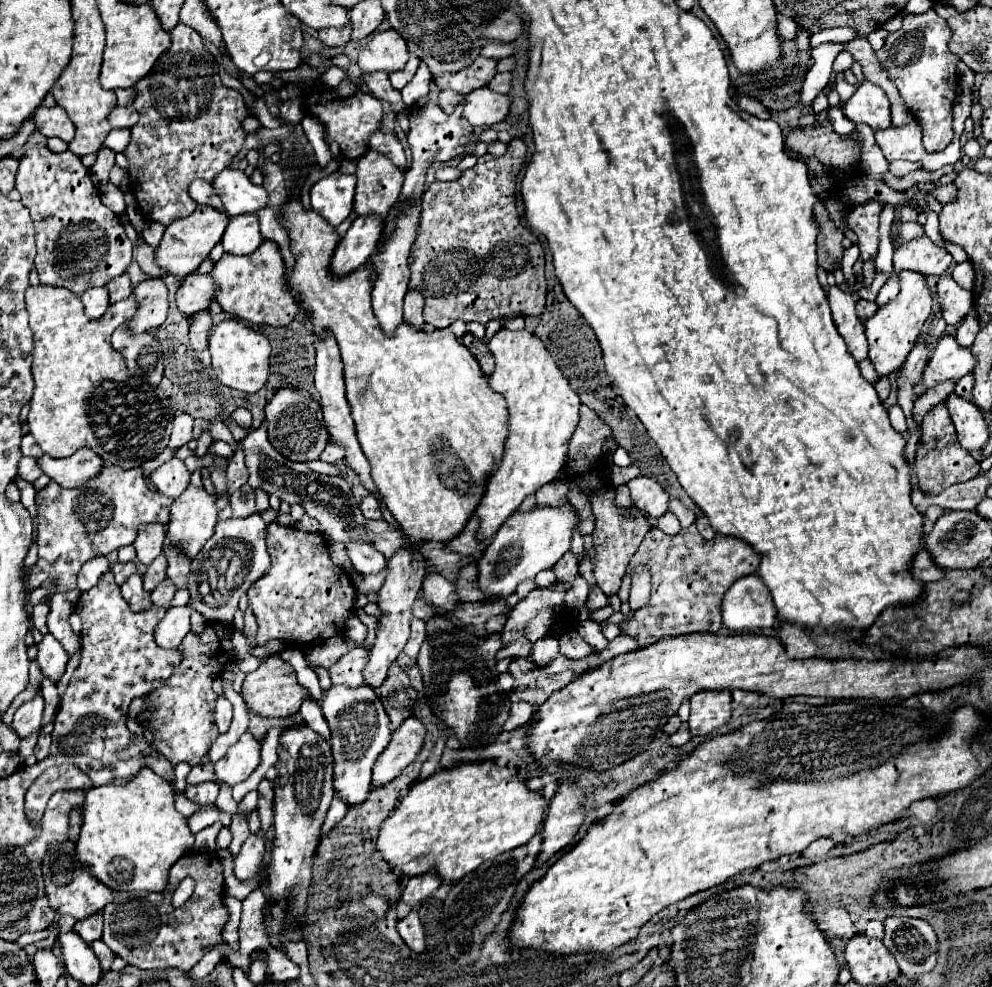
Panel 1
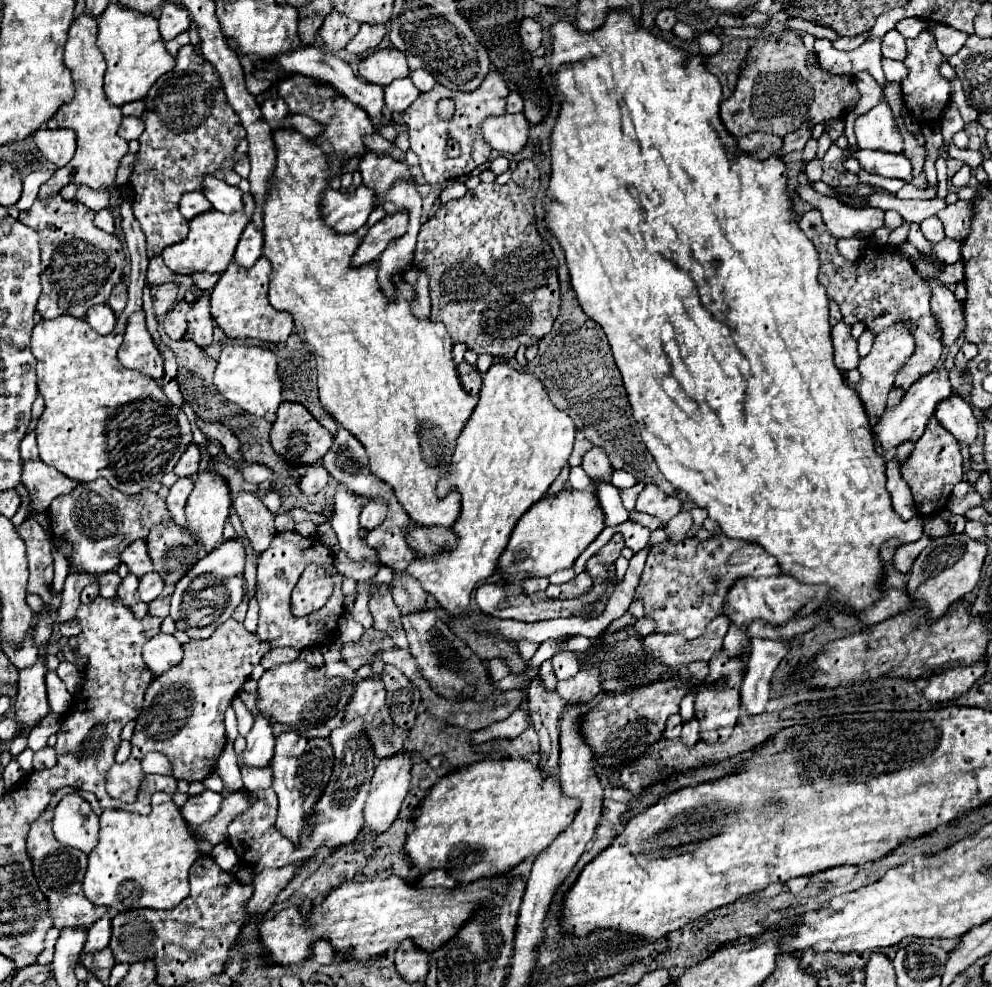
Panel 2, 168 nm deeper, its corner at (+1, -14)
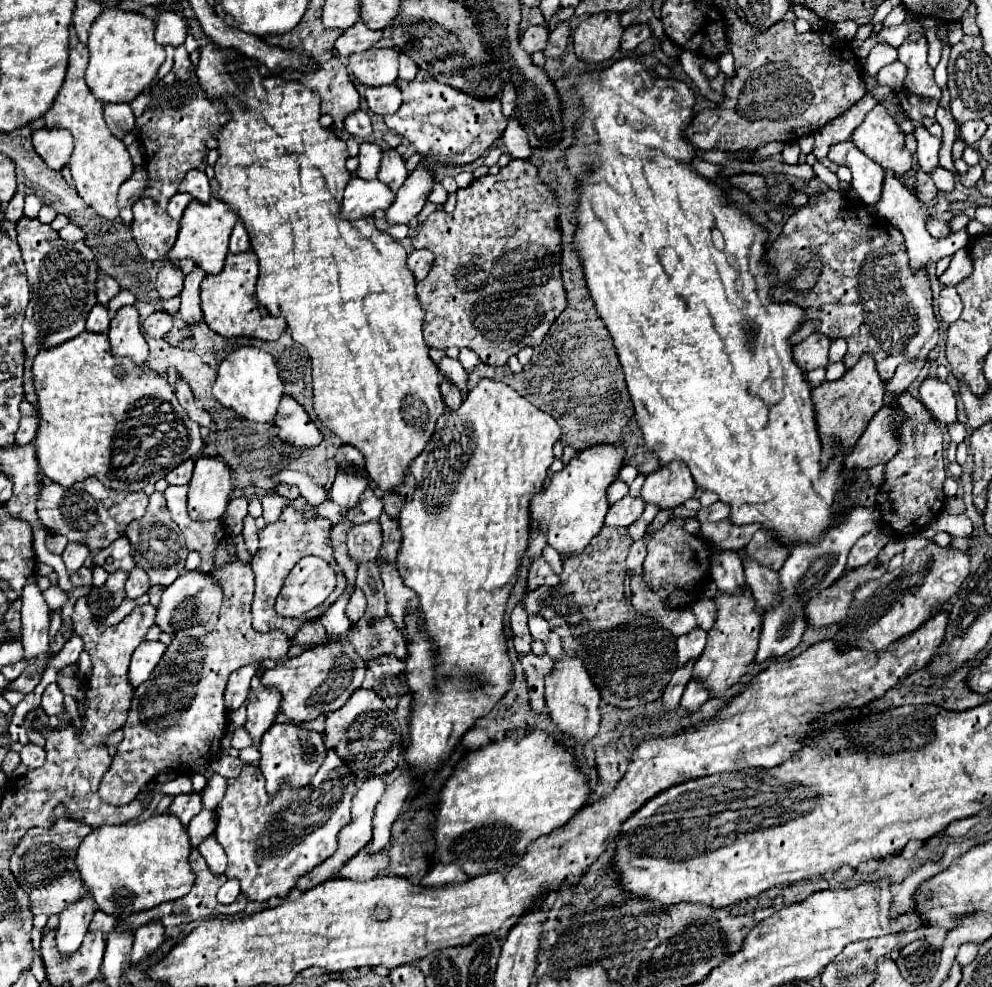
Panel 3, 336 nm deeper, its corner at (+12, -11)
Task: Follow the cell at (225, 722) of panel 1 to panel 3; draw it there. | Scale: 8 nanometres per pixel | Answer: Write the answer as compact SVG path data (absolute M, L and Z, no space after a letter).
M212 775L212 779L208 781L206 789L202 791L202 805L204 809L210 809L214 811L218 807L218 803L222 801L224 797L224 789L226 789L226 779L220 777L220 775Z

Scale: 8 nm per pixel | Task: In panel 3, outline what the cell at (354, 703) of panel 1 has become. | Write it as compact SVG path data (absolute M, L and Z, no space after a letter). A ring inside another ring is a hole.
M336 753L326 755L318 773L298 793L292 793L292 787L284 783L274 797L266 793L260 769L256 765L244 765L242 773L228 781L226 795L216 809L218 823L214 837L228 857L226 877L240 881L240 893L246 895L248 901L264 903L272 897L288 897L300 877L310 873L336 851L338 833L350 821L354 793L356 779L348 765L336 757ZM284 815L302 815L300 825L304 825L304 819L308 819L308 825L302 827L302 833L290 839L292 847L286 847L286 843L276 839L276 829L280 825L292 825L284 821Z

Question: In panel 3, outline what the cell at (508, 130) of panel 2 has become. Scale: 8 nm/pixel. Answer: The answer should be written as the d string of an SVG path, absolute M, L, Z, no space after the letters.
M508 119L508 127L506 127L502 139L504 139L504 147L508 149L512 159L524 159L526 161L532 157L532 147L528 143L528 135L520 127L518 121Z

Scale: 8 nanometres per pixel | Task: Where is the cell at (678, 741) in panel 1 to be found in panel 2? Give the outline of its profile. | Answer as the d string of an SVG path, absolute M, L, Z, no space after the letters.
M695 718L683 724L683 738L689 740L689 742L685 742L687 746L693 746L691 742L697 742L699 740L699 724L697 724Z

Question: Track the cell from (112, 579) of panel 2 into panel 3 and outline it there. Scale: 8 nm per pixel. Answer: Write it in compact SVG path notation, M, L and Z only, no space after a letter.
M80 567L76 573L70 575L70 581L72 581L74 585L90 585L90 583L92 583L92 569Z

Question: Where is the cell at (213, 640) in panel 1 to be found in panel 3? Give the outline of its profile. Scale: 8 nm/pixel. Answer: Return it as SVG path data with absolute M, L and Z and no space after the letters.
M236 559L232 563L214 567L212 577L222 587L224 593L216 627L212 631L186 629L182 633L176 633L166 653L162 655L160 663L152 671L152 675L134 691L132 707L122 727L124 739L118 745L118 753L112 761L112 769L104 775L104 781L100 783L100 797L112 805L130 803L141 791L142 785L150 783L164 769L182 771L182 769L192 769L196 765L210 763L218 755L220 739L224 737L228 727L224 691L230 673L260 659L280 659L286 655L290 647L290 639L282 631L258 633L250 625L250 603L254 597L254 573L250 563L240 563Z

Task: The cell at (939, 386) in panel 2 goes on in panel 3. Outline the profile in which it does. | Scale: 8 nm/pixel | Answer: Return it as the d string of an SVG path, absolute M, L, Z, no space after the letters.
M884 405L870 421L856 447L844 457L844 467L868 471L874 465L886 465L900 447L892 437L892 405Z

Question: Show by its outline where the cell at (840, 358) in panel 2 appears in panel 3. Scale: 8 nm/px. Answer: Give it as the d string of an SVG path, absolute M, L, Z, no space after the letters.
M812 333L808 339L794 346L792 357L794 357L794 363L804 373L808 373L816 367L828 365L828 349L830 349L828 337L822 337L820 333Z

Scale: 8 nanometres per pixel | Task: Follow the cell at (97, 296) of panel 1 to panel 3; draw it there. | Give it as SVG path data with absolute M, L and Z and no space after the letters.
M94 305L94 309L88 315L86 329L94 331L94 333L108 333L108 325L110 325L108 309L104 305Z

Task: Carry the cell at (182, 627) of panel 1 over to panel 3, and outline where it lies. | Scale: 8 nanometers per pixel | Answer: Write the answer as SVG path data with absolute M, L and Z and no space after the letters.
M142 641L134 655L132 655L132 663L128 669L128 681L132 683L132 687L136 689L142 681L148 679L148 675L152 673L152 669L158 665L158 661L162 659L166 651L166 645L160 641Z

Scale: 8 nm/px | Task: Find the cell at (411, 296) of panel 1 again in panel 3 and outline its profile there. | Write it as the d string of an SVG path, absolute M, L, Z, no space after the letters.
M414 251L412 255L408 255L408 269L416 275L416 281L422 281L430 273L432 261L434 253L430 251Z

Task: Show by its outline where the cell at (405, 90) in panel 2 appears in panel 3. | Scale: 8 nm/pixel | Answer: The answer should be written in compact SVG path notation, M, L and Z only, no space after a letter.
M396 85L368 87L364 97L366 97L370 111L374 111L378 115L392 115L402 105L402 93L396 89Z

